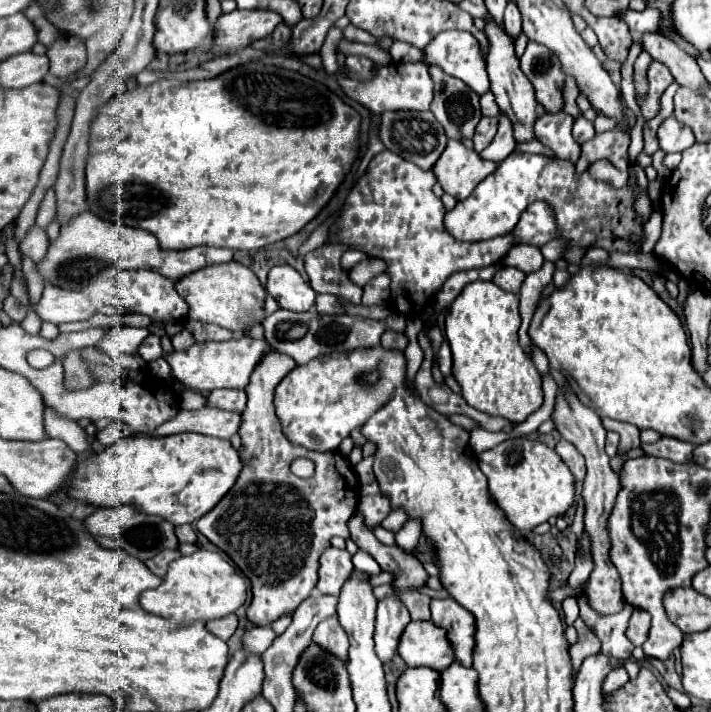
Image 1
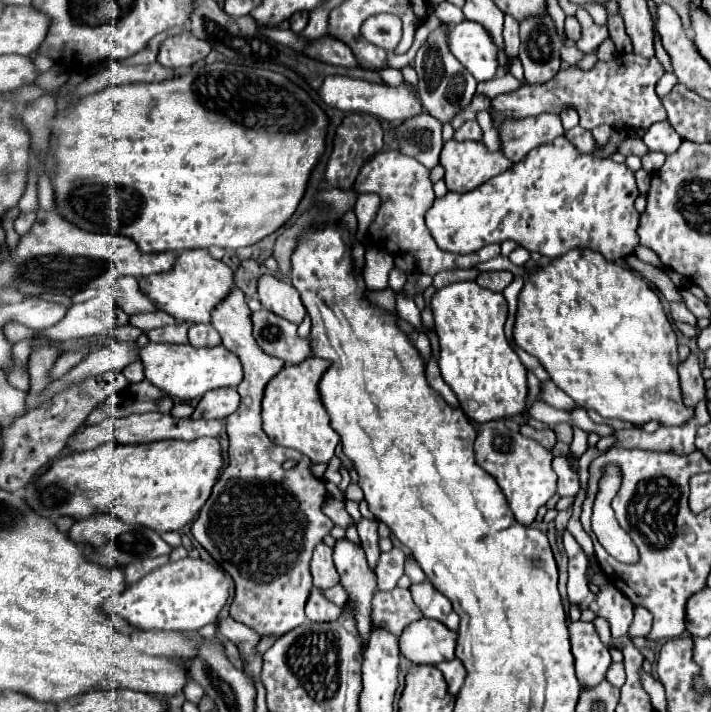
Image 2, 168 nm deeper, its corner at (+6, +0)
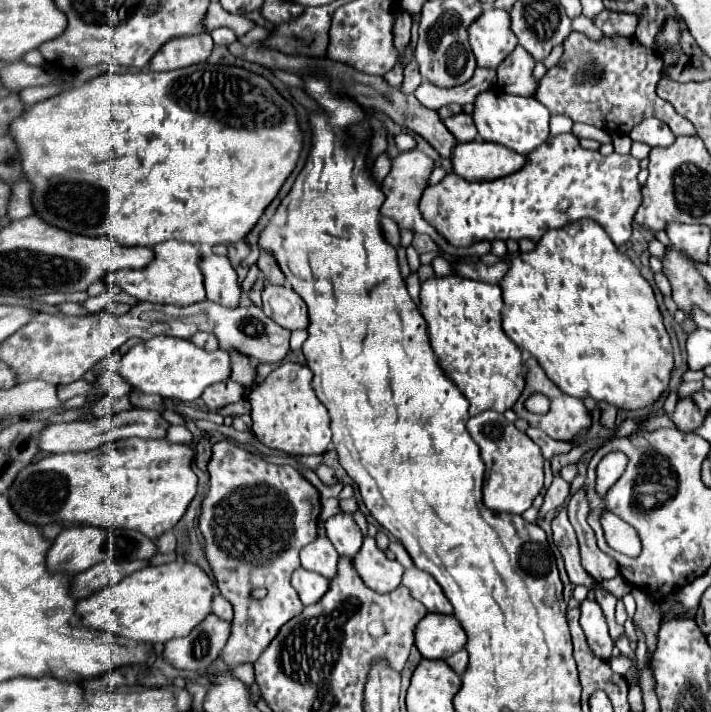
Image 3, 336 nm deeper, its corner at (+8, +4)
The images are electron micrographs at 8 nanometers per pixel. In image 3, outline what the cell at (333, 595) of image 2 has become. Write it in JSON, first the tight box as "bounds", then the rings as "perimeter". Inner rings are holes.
{"bounds":[354,537,404,591],"perimeter":[[[366,537],[360,553],[354,557],[354,567],[358,575],[364,579],[368,587],[374,591],[392,591],[402,583],[404,567],[400,563],[392,563],[386,555],[376,547],[376,541]]]}

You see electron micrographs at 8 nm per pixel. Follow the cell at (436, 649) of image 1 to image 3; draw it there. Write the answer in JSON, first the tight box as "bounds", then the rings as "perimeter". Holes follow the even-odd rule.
{"bounds":[416,613,466,659],"perimeter":[[[428,613],[416,625],[416,647],[424,659],[446,659],[466,645],[466,633],[454,615]]]}

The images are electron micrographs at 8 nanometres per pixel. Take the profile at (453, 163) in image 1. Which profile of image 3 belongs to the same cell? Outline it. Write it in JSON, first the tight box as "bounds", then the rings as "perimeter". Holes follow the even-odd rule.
{"bounds":[452,141,526,181],"perimeter":[[[488,141],[458,143],[452,151],[454,173],[468,181],[494,181],[522,169],[526,155]]]}

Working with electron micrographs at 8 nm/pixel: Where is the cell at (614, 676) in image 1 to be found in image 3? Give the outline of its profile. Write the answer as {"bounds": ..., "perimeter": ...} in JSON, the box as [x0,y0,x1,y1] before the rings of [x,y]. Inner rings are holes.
{"bounds":[608,655,632,675],"perimeter":[[[620,655],[620,657],[616,657],[616,659],[610,659],[608,663],[610,663],[612,671],[614,671],[614,673],[618,673],[618,675],[626,675],[626,673],[628,673],[628,669],[632,667],[632,659],[630,659],[630,657],[626,657],[626,655]]]}

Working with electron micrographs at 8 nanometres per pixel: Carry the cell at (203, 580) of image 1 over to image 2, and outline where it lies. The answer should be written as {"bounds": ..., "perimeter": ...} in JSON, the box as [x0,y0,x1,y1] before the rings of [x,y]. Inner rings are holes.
{"bounds":[104,559,232,631],"perimeter":[[[180,559],[168,563],[154,573],[148,573],[138,583],[130,585],[124,593],[110,597],[104,609],[116,617],[126,619],[138,629],[172,629],[172,631],[198,631],[200,627],[214,623],[220,609],[230,597],[232,577],[218,565],[204,559]]]}

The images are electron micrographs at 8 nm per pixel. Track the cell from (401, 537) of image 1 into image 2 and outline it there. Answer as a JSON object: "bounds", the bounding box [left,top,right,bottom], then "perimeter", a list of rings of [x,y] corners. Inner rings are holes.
{"bounds":[376,547,404,591],"perimeter":[[[394,547],[388,553],[380,553],[380,559],[376,563],[378,589],[380,591],[392,591],[396,587],[398,573],[404,573],[404,551]]]}

